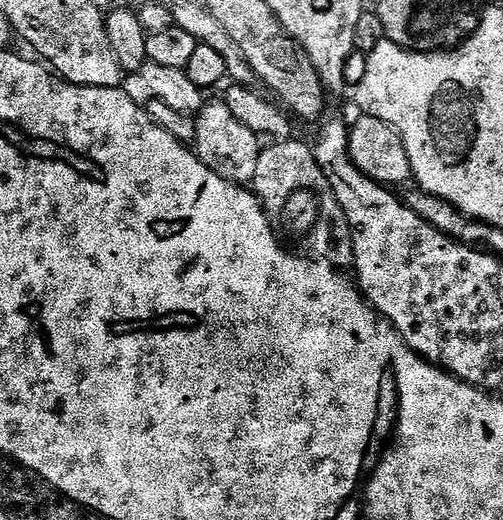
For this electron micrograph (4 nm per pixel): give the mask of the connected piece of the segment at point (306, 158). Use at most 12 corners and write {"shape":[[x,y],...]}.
{"shape":[[313,146],[262,149],[251,189],[286,239],[338,268],[353,233]]}

